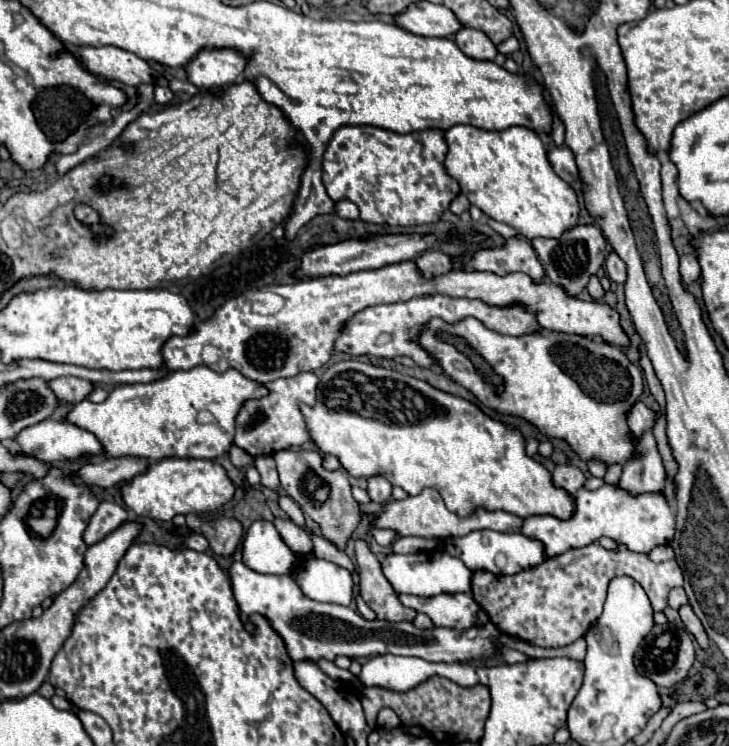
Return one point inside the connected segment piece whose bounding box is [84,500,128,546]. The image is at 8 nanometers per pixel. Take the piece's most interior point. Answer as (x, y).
(109, 516)

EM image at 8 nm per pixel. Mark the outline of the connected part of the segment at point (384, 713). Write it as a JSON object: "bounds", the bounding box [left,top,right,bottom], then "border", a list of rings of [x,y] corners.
{"bounds":[377,708,401,730],"border":[[[382,708],[378,712],[377,725],[390,730],[390,728],[396,728],[396,726],[400,726],[401,721],[398,716],[392,712],[392,709]]]}

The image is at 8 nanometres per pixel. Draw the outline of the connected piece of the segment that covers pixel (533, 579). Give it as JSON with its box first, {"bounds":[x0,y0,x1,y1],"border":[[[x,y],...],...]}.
{"bounds":[472,542,682,648],"border":[[[594,542],[512,576],[476,570],[472,574],[472,596],[502,634],[520,638],[532,646],[560,648],[582,638],[592,622],[598,620],[606,600],[606,588],[616,576],[636,576],[636,582],[644,588],[656,612],[668,606],[668,592],[674,586],[682,586],[682,570],[676,560],[656,564],[646,554],[630,552],[626,546],[608,552]]]}

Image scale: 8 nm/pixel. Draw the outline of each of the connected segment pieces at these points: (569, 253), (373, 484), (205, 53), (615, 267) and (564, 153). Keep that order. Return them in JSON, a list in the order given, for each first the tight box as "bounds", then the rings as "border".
[{"bounds":[530,224,606,298],"border":[[[578,224],[576,228],[568,230],[560,240],[546,240],[546,238],[536,238],[530,240],[534,250],[538,252],[542,264],[546,266],[546,276],[552,284],[560,286],[566,296],[574,298],[580,296],[580,292],[588,286],[592,274],[598,272],[598,268],[604,264],[606,256],[606,240],[600,232],[598,226],[582,226]]]},{"bounds":[366,476,392,504],"border":[[[370,476],[366,490],[368,490],[368,494],[370,494],[370,498],[372,498],[374,502],[384,504],[384,502],[390,500],[392,484],[390,484],[386,478],[382,478],[382,476]]]},{"bounds":[188,48,250,88],"border":[[[202,48],[188,66],[188,82],[198,88],[218,88],[242,80],[250,56],[234,48]]]},{"bounds":[606,252,626,284],"border":[[[614,252],[606,258],[606,272],[608,272],[608,278],[612,282],[616,282],[616,284],[624,284],[626,282],[626,264]]]},{"bounds":[548,146,578,182],"border":[[[558,146],[550,148],[550,150],[548,150],[548,160],[550,160],[554,172],[556,172],[562,180],[572,182],[572,180],[578,178],[578,168],[576,168],[576,164],[574,164],[574,156],[572,156],[572,152],[570,152],[566,146],[562,146],[562,148],[558,148]]]}]

